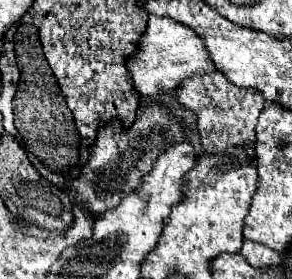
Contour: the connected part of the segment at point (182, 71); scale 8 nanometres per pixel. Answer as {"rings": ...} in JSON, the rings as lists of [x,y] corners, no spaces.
{"rings":[[[149,16],[147,30],[141,40],[143,42],[139,44],[139,52],[129,60],[129,72],[135,82],[135,90],[141,96],[163,94],[175,90],[185,78],[215,72],[215,64],[211,64],[203,40],[199,40],[197,34],[189,26],[183,26],[181,22],[175,22],[171,18]]]}

